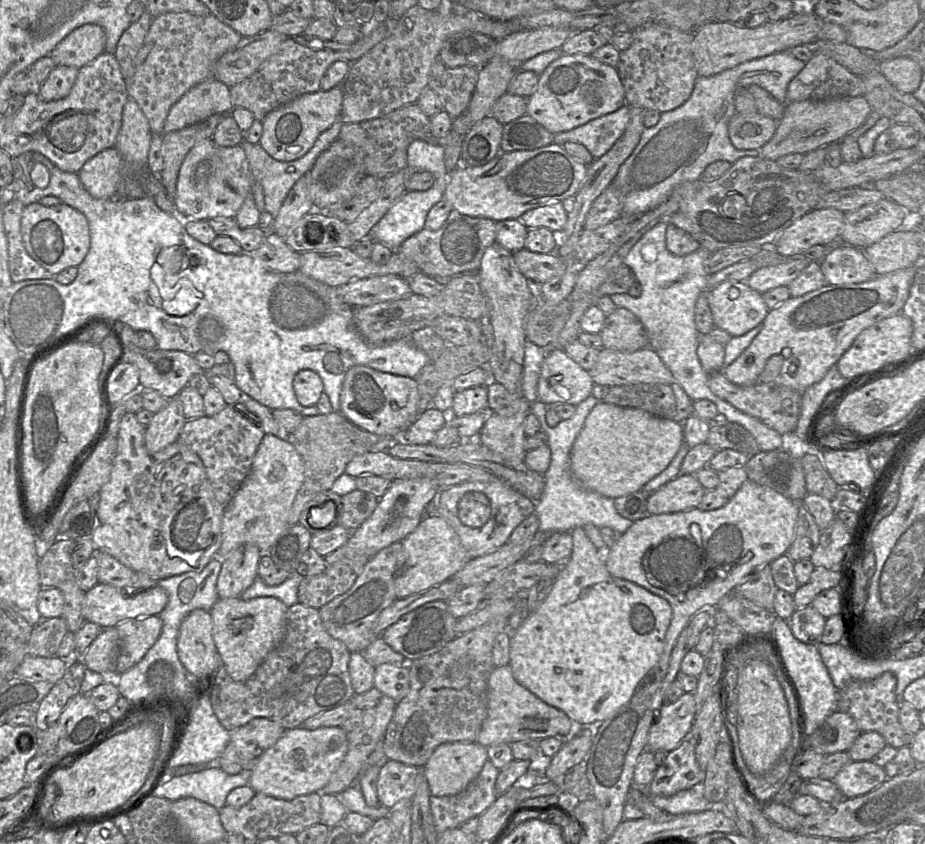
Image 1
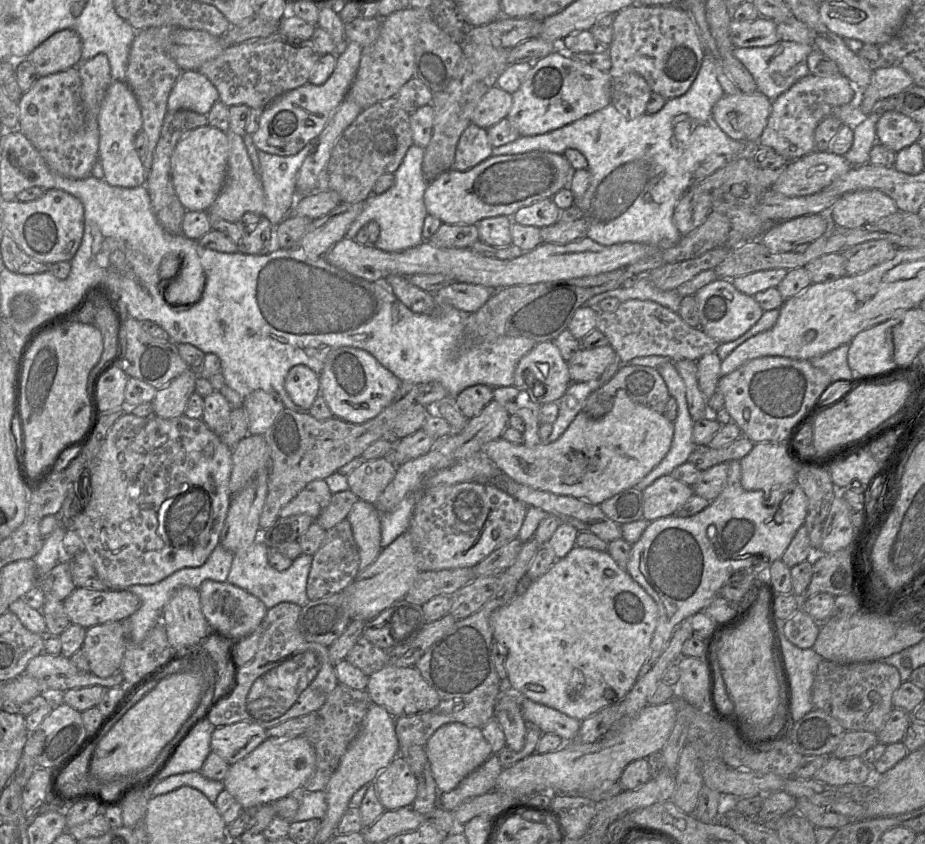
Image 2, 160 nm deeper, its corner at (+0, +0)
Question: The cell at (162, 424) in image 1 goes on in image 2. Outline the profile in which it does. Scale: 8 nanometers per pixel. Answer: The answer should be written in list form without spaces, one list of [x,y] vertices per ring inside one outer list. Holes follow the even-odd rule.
[[[188,369],[157,389],[152,401],[153,413],[164,419],[183,415],[190,396],[195,392],[198,377],[199,369]]]

